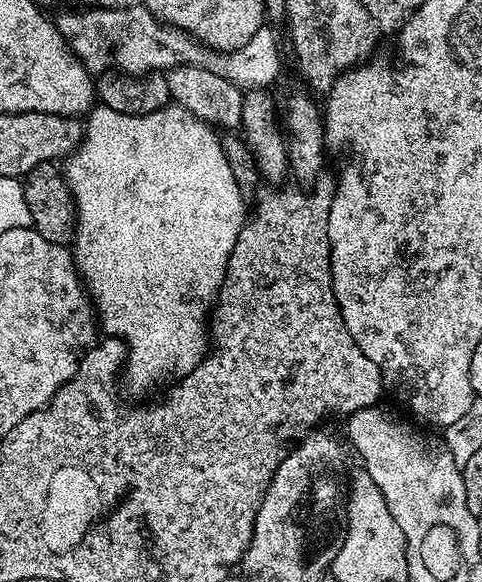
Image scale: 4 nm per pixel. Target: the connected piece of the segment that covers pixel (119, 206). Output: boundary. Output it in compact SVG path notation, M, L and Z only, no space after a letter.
M94 106L85 117L82 141L65 157L64 175L76 213L72 237L74 266L82 278L87 297L92 301L93 311L97 318L105 321L108 337L126 332L126 336L134 340L134 372L142 372L142 368L146 368L146 332L150 332L150 344L162 344L162 348L166 348L166 352L162 352L162 360L174 360L174 364L182 364L182 368L186 368L186 364L194 364L194 356L202 352L202 336L194 336L194 328L198 328L198 324L190 324L190 316L194 316L194 312L204 312L208 317L211 315L212 305L226 277L230 255L248 219L247 209L242 209L244 197L240 194L240 186L236 186L236 178L232 178L232 166L222 149L222 140L214 135L216 132L211 125L177 106L159 108L143 116L120 114L111 108Z

